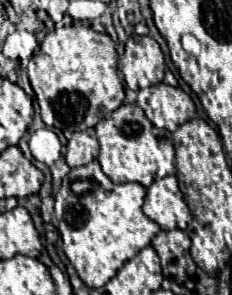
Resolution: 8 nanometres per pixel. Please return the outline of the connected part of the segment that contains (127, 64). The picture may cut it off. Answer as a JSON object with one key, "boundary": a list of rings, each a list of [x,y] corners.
{"boundary":[[[131,35],[125,43],[125,55],[119,61],[126,86],[139,89],[157,85],[163,81],[165,57],[159,43],[149,35]]]}

